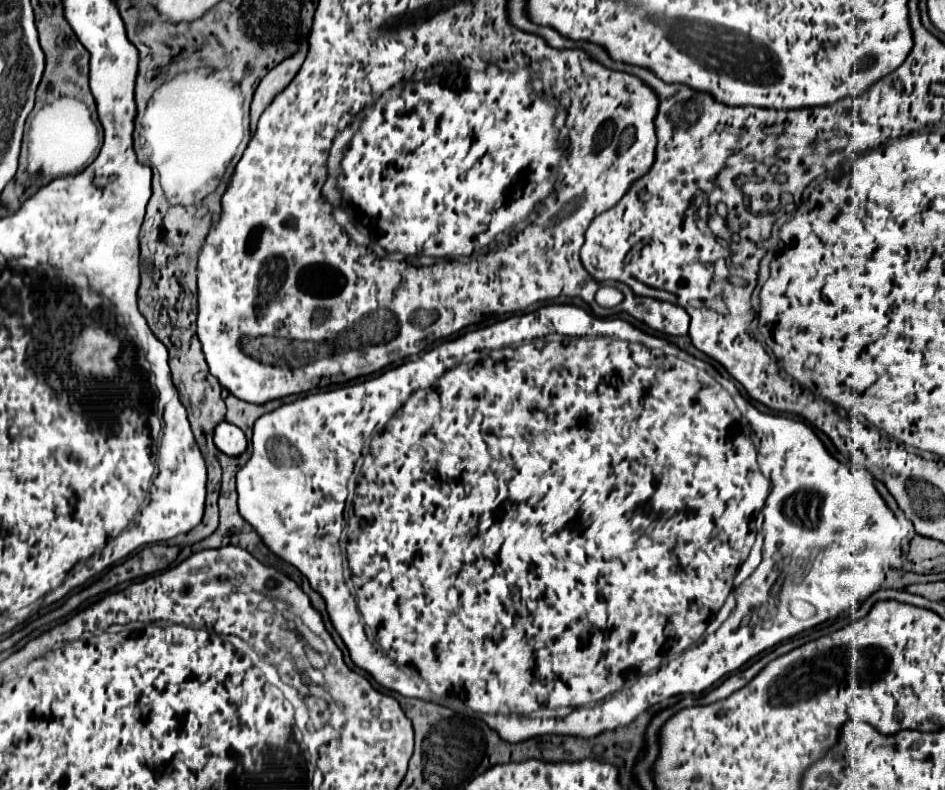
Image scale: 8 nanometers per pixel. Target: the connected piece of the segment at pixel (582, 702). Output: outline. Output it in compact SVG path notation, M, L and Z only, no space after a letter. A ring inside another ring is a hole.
M552 304L552 306L542 306L542 308L538 308L538 310L536 310L536 312L530 312L530 314L524 314L524 315L517 315L517 316L512 316L512 318L508 318L508 320L504 320L504 322L498 322L498 324L492 324L492 326L490 326L490 328L482 328L482 330L476 330L476 332L468 332L468 334L464 334L464 336L460 336L460 338L456 338L456 340L448 340L448 342L442 342L442 344L438 344L438 346L434 346L434 348L430 348L430 350L428 350L428 352L426 352L426 354L424 354L424 356L420 356L420 358L418 358L418 360L412 360L412 362L406 362L406 364L402 364L402 366L398 366L398 368L392 368L392 370L388 370L388 372L384 372L384 374L380 374L380 376L376 376L376 378L370 378L370 380L366 380L366 382L360 382L360 384L352 384L352 386L344 386L344 388L336 388L336 390L324 390L324 392L316 392L316 394L308 394L308 396L304 396L304 398L298 398L298 400L296 400L296 402L290 402L290 404L284 404L284 406L280 406L280 408L276 408L276 410L272 410L272 412L268 412L268 414L264 414L264 416L260 416L260 418L258 418L258 420L256 420L256 424L254 424L254 436L252 436L252 456L250 456L250 460L248 460L248 462L246 462L246 464L244 464L244 466L242 466L242 468L240 468L240 470L238 470L238 476L236 476L236 482L238 482L238 508L240 508L240 514L242 514L242 518L244 518L244 520L246 520L246 522L250 522L250 526L252 526L252 528L254 528L254 530L256 530L256 532L258 532L258 534L260 534L260 538L262 538L262 540L264 540L264 544L266 544L266 546L268 546L268 548L270 548L270 550L272 550L272 552L274 552L274 554L276 554L276 556L280 556L280 558L282 558L282 560L286 560L286 562L288 562L288 564L292 564L292 566L296 566L296 568L298 568L298 570L300 570L300 572L302 572L302 574L304 574L304 576L306 576L306 578L308 578L308 580L310 580L310 586L312 586L312 588L314 588L314 590L316 590L316 592L320 592L320 594L322 594L322 598L324 598L324 600L326 600L326 608L328 608L328 614L330 614L330 620L332 620L332 626L334 626L334 628L336 628L336 632L338 632L338 634L340 634L340 638L342 638L342 640L344 640L344 644L346 644L346 648L348 648L348 650L350 650L350 658L352 658L352 662L354 662L354 664L356 664L356 666L358 666L358 668L362 668L362 670L366 670L366 672L370 672L370 674L372 674L372 678L374 678L374 680L376 680L376 682L378 682L378 684L382 684L382 686L384 686L384 688L388 688L388 690L394 690L394 692L398 692L398 694L402 694L402 696L408 696L408 698L422 698L422 700L425 700L425 701L433 701L433 702L436 702L436 703L439 703L439 704L441 704L441 705L444 705L444 706L447 706L447 707L449 707L449 708L451 708L451 709L452 709L452 710L454 710L454 712L458 712L458 713L460 713L460 712L461 712L461 713L463 713L463 711L462 711L462 705L463 705L463 703L464 703L464 704L466 704L466 706L468 706L468 708L472 708L472 710L474 710L474 712L480 712L480 714L488 714L488 716L484 716L484 722L488 722L488 726L492 726L492 728L494 728L494 730L496 730L496 732L498 732L498 734L500 734L500 738L508 738L508 742L518 742L518 740L526 740L526 738L532 738L532 736L536 736L536 734L572 734L572 736L584 736L584 738L590 738L590 736L596 736L596 734L600 734L600 732L604 732L604 730L614 730L614 728L618 728L618 726L626 726L626 724L630 724L630 722L632 722L632 720L636 720L636 718L638 718L638 716L640 716L640 714L642 714L642 712L644 712L644 710L648 710L648 708L650 708L650 706L654 706L654 704L658 704L658 702L662 702L662 700L666 700L666 698L670 698L670 696L676 696L676 695L688 695L688 694L690 694L690 695L693 695L693 696L700 696L700 695L702 695L702 694L703 694L703 693L705 693L705 692L706 692L706 691L707 691L707 690L708 690L708 688L710 688L710 686L714 686L714 684L716 684L716 682L718 682L718 680L720 680L720 678L724 678L724 676L726 676L726 674L730 674L730 672L734 672L734 670L738 670L738 668L740 668L740 666L744 666L744 664L746 664L746 662L748 662L748 660L750 660L750 658L754 658L754 656L756 656L756 654L758 654L758 652L762 652L762 650L768 650L768 648L772 648L772 646L776 646L776 644L778 644L778 642L782 642L782 640L786 640L786 638L792 638L792 636L796 636L796 634L800 634L800 632L804 632L804 630L808 630L808 628L814 628L814 626L818 626L818 624L822 624L822 622L826 622L826 620L832 620L832 618L836 618L836 616L838 616L838 614L840 614L840 612L844 612L844 610L848 610L848 608L852 608L852 606L860 606L860 604L862 604L862 600L866 600L866 598L868 598L868 596L870 596L870 594L874 594L874 592L878 592L878 590L882 590L882 588L886 588L886 586L884 586L884 582L886 582L886 572L884 572L884 570L886 570L886 566L888 566L888 550L890 550L890 546L892 546L892 544L894 544L894 538L896 538L896 534L898 534L898 528L900 528L900 522L898 522L898 520L896 520L896 516L894 516L894 514L892 514L892 510L888 510L888 506L886 506L886 502L884 502L884 500L882 500L882 498L880 498L880 494L878 494L878 490L876 490L876 488L874 488L874 484L872 484L872 480L870 480L870 478L866 478L866 476L862 476L862 478L860 478L860 476L854 476L854 474L852 474L852 472L850 472L850 468L848 468L848 466L846 466L846 464L842 464L842 462L838 462L838 460L834 460L834 458L832 458L832 456L830 456L830 454L828 454L828 452L826 452L826 448L824 448L824 444L822 444L822 442L820 442L820 440L818 440L818 436L816 436L816 434L814 434L814 430L812 430L812 428L810 428L810 426L806 426L806 424L804 424L804 422L800 422L800 420L792 420L792 418L788 418L788 416L776 416L776 414L762 414L762 412L758 412L758 410L756 410L756 408L754 408L754 406L752 406L752 404L750 404L750 402L748 402L748 400L746 400L746 398L742 398L742 396L740 396L740 392L738 392L738 390L736 390L736 388L730 388L730 394L728 394L728 390L724 390L724 388L722 388L722 384L718 384L718 382L716 382L716 380L714 380L714 378L712 378L712 376L710 376L710 374L708 374L708 372L704 372L704 370L700 370L700 368L696 368L696 364L694 364L694 357L693 357L693 356L691 356L691 355L689 355L689 354L688 354L688 353L686 353L686 352L684 352L684 351L683 351L683 350L681 350L681 349L680 349L680 348L678 348L678 347L677 347L677 346L676 346L676 345L675 345L675 344L673 344L673 343L671 343L671 342L668 342L668 341L666 341L666 340L664 340L664 339L662 339L662 338L660 338L660 337L657 337L657 336L654 336L654 335L650 335L650 334L646 334L646 333L644 333L644 332L642 332L642 331L640 331L640 330L639 330L639 329L637 329L637 328L635 328L635 327L634 327L634 326L633 326L633 325L631 325L631 324L630 324L630 323L628 323L628 322L626 322L626 321L624 321L624 320L621 320L621 319L610 319L610 320L602 320L602 319L597 319L597 318L595 318L595 317L594 317L594 316L592 316L592 315L591 315L591 314L590 314L590 313L588 313L588 312L587 312L587 311L585 311L585 310L584 310L584 309L582 309L582 308L581 308L581 307L578 307L578 306L568 306L568 304ZM740 427L741 427L741 431L742 431L742 432L744 432L744 434L745 434L745 435L746 435L746 436L751 436L751 435L756 435L756 436L757 436L757 437L758 437L758 438L752 438L752 440L753 440L753 442L754 442L754 444L755 444L755 446L756 446L756 448L738 448L738 446L736 446L736 444L734 444L734 438L736 438L736 436L738 436L738 434L740 434ZM370 434L372 434L372 440L370 440L370 454L368 454L368 458L366 458L366 460L364 460L364 466L362 466L362 470L360 470L360 474L358 474L358 480L356 480L356 496L354 496L354 516L352 516L352 518L350 518L350 520L348 520L348 546L346 546L346 554L348 554L348 566L350 566L350 580L352 580L352 584L354 584L354 590L356 590L356 598L354 598L354 596L352 596L352 592L350 592L350 588L348 588L348 586L346 586L346 580L344 580L344 574L342 574L342 570L344 570L344 566L342 566L342 564L344 564L344 562L342 562L342 552L340 552L340 546L338 546L338 540L340 540L340 532L342 532L342 530L343 530L343 528L344 528L344 527L345 527L345 525L346 525L346 520L345 520L345 517L344 517L344 509L345 509L345 504L346 504L346 499L347 499L347 496L348 496L348 478L350 478L350 476L352 476L352 472L354 472L354 464L356 464L356 460L358 460L358 458L360 458L360 456L362 456L362 448L364 448L364 442L366 442L366 438L370 438ZM294 448L296 448L296 450L298 450L298 456L300 456L300 460L294 460ZM758 534L762 534L762 548L760 548L760 566L758 566L758 568L756 568L756 570L754 570L754 574L752 574L752 576L750 576L750 578L748 578L748 580L744 580L744 584L742 584L742 586L738 586L738 588L736 588L736 590L734 590L734 595L735 595L735 599L736 599L736 606L735 606L735 608L734 608L734 610L732 610L732 612L731 612L731 614L730 614L730 616L728 616L728 618L727 618L727 619L726 619L726 622L723 622L723 623L719 623L719 612L718 612L718 608L720 608L720 606L722 606L722 604L724 604L724 600L726 600L726 596L728 596L728 592L732 592L732 580L734 580L734 576L736 576L736 570L738 570L738 566L740 566L740 564L742 564L742 562L744 562L744 560L746 560L746 558L748 558L748 552L750 552L750 548L752 548L752 544L754 544L754 538L758 538ZM780 550L796 550L796 558L804 558L804 560L806 560L806 562L808 562L808 552L812 552L812 554L814 554L814 558L812 558L812 560L810 560L810 570L808 570L808 574L806 574L806 576L804 576L804 578L802 578L802 582L800 582L800 584L796 584L796 586L794 586L794 584L790 584L790 586L788 586L788 590L786 590L786 592L788 592L788 600L786 600L786 596L780 596L780 606L778 606L778 614L776 614L776 607L774 607L774 609L768 609L768 607L766 607L766 606L768 606L768 603L769 603L769 600L770 600L770 591L771 591L771 588L772 588L772 586L773 586L773 584L774 584L774 582L776 582L776 574L778 574L778 562L776 562L776 554L778 554L778 552L780 552ZM792 598L794 598L794 600L804 600L804 602L808 602L808 604L812 604L812 606L814 606L814 610L816 610L816 612L814 612L814 616L810 616L810 618L806 618L806 620L798 620L798 618L794 618L794 616L792 616L792 612L790 612L790 610L788 610L788 608L786 608L786 606L790 606L790 602L792 602ZM364 622L366 622L366 624L368 624L368 626L370 626L370 630L372 630L372 632L374 632L374 638L376 638L376 642L378 642L378 648L376 648L376 646L374 646L374 642L370 642L370 638L368 638L368 634L366 634L366 630L364 630Z

